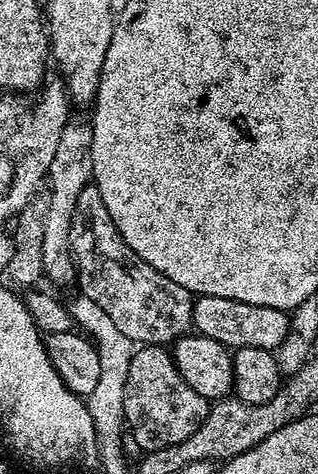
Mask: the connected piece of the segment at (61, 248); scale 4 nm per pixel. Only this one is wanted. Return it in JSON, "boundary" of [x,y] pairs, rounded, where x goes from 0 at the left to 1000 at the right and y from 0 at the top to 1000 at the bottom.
{"boundary":[[[245,245],[223,247],[201,262],[201,278],[189,278],[189,297],[176,302],[176,323],[164,335],[164,354],[151,369],[151,416],[157,437],[151,456],[138,456],[138,565],[135,580],[160,586],[182,603],[208,603],[236,593],[233,534],[220,521],[220,492],[233,487],[233,449],[239,422],[252,422],[252,405],[296,382],[289,354],[289,278],[292,264]]]}

